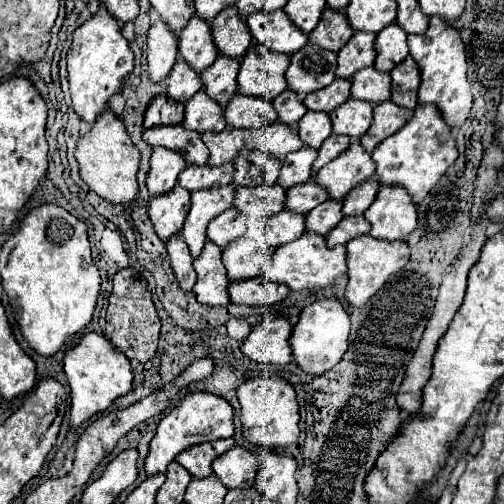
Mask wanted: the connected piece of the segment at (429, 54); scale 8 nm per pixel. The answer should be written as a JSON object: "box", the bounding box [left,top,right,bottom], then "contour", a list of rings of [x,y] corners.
{"box":[409,17,471,127],"contour":[[[431,17],[429,29],[423,35],[409,35],[409,53],[417,61],[421,69],[421,85],[419,85],[419,105],[435,103],[451,127],[461,127],[471,111],[471,85],[467,81],[467,57],[465,45],[459,37],[459,31],[453,23],[443,21],[441,17]]]}

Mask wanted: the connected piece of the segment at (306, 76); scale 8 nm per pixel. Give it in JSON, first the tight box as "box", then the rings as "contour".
{"box":[287,43,337,97],"contour":[[[307,43],[297,53],[291,55],[291,65],[287,69],[287,85],[299,97],[313,93],[335,79],[337,53],[321,49],[319,45]]]}

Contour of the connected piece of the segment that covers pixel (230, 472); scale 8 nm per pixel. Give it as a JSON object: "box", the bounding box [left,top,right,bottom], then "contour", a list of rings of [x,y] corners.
{"box":[213,445,259,489],"contour":[[[241,445],[231,447],[227,453],[213,461],[213,473],[223,481],[223,485],[249,489],[255,485],[259,469],[259,455]]]}

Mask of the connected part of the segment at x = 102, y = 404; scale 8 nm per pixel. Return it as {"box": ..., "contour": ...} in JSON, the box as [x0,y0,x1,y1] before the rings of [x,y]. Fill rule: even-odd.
{"box":[65,333,133,427],"contour":[[[85,333],[81,339],[65,353],[65,375],[71,385],[71,427],[81,425],[91,415],[109,409],[109,405],[125,395],[133,383],[131,363],[123,351],[119,351],[105,335]]]}

